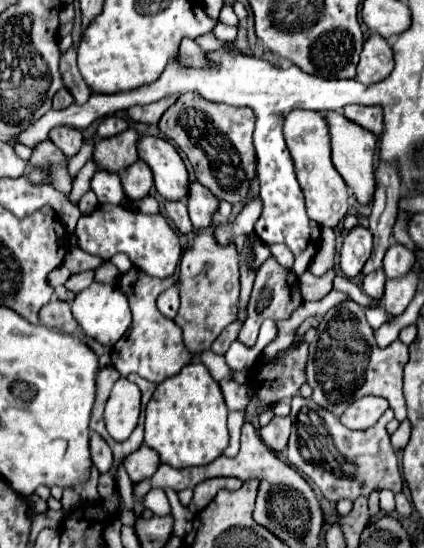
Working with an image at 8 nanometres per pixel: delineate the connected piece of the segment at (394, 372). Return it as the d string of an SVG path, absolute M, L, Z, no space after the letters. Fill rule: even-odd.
M354 300L344 302L326 312L320 326L310 340L310 356L306 364L308 384L314 394L312 400L340 416L354 400L374 394L384 396L396 418L402 422L406 418L406 404L402 396L402 370L408 362L408 346L400 340L392 342L388 348L378 348L372 328L364 318L364 308Z

